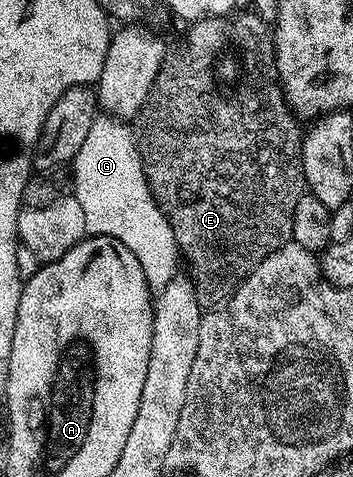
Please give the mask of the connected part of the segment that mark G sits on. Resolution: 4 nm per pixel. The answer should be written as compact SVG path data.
M107 113L97 114L94 125L90 125L86 142L70 164L70 170L72 183L76 186L76 200L86 216L88 235L108 235L122 241L122 245L138 257L149 292L163 291L169 281L177 278L176 266L182 263L182 256L174 229L148 186L133 128L123 119Z

